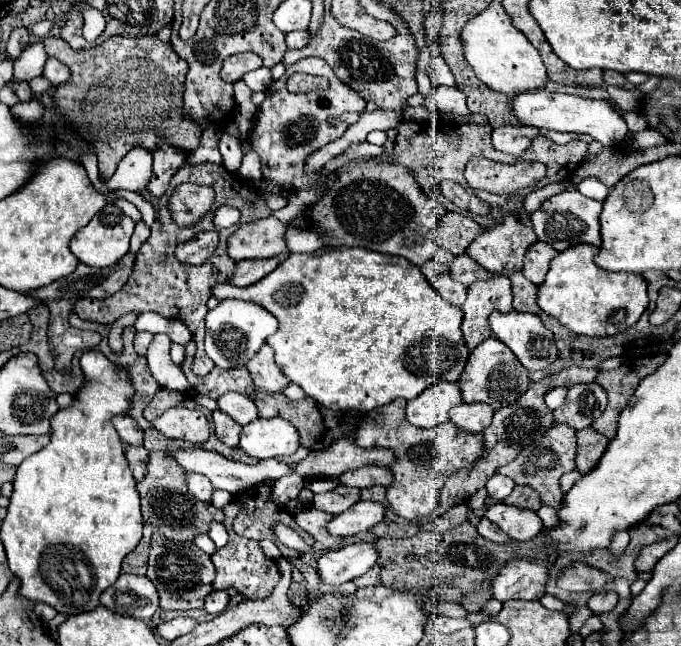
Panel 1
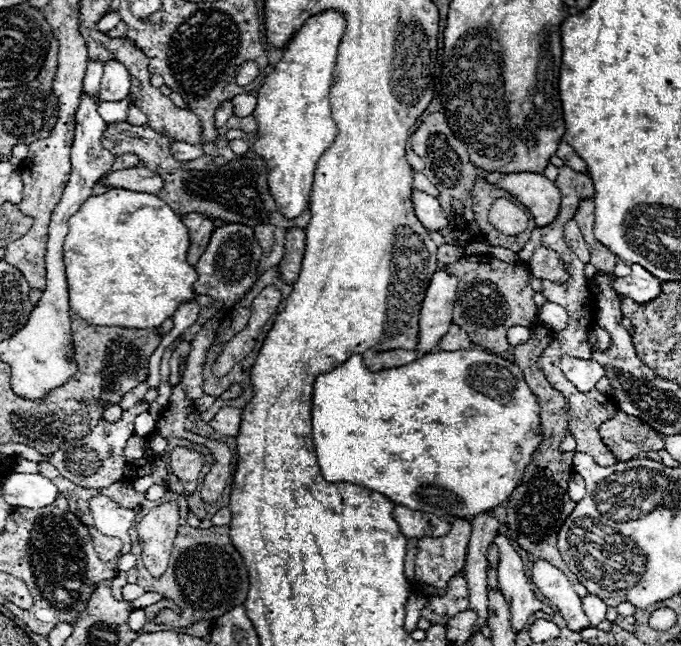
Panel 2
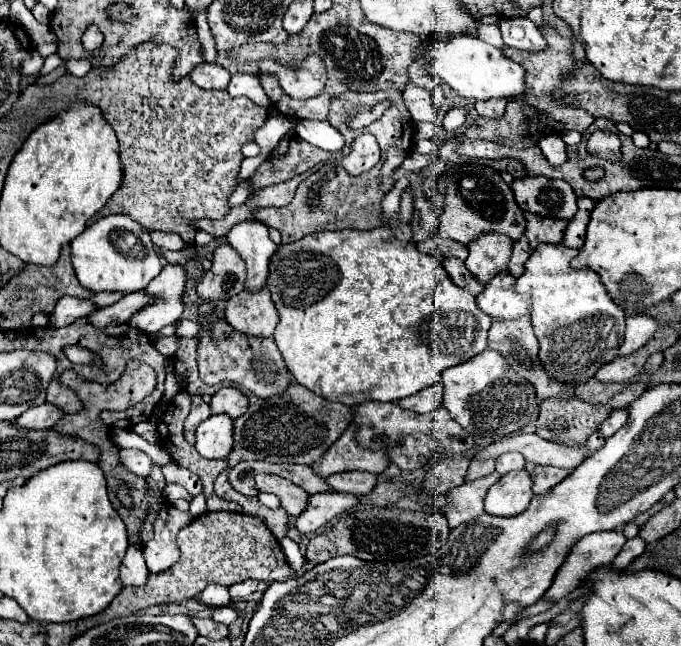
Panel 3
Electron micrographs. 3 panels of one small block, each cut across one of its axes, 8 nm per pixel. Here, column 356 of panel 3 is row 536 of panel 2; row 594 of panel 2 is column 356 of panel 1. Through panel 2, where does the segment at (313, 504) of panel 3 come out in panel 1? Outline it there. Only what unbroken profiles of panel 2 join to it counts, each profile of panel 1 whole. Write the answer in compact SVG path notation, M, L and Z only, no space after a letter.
M358 502L344 514L334 516L328 524L328 532L334 536L356 536L370 530L374 524L384 520L384 506L380 502Z

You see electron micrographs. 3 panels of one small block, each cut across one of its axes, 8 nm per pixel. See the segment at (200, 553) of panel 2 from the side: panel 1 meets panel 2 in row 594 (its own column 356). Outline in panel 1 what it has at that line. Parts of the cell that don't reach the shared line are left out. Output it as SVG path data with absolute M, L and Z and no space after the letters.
M364 158L338 168L334 188L312 206L310 226L318 226L324 232L330 230L330 246L362 246L374 252L402 256L412 264L422 266L438 248L432 232L444 216L444 204L422 194L416 180L404 166L376 164L370 158Z

